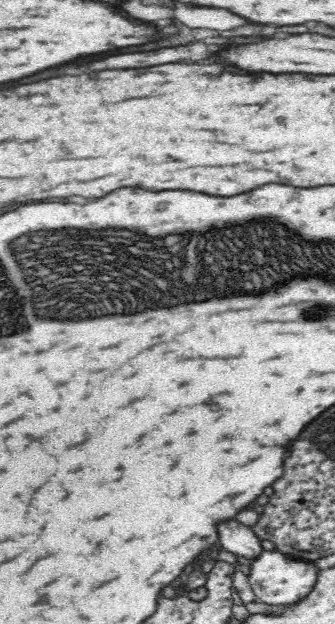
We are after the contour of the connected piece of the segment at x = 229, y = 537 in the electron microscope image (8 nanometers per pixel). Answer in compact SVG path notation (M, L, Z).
M235 519L219 521L217 535L219 535L219 543L223 545L223 549L231 551L233 555L239 553L251 561L251 559L259 557L259 553L263 553L261 545L259 545L261 539L255 535L255 531Z

